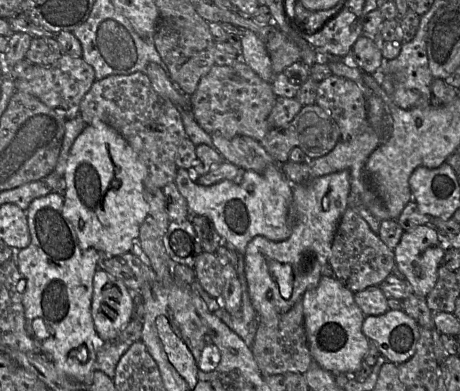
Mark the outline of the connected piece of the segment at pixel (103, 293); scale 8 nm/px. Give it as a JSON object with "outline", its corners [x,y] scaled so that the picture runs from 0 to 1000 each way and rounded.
{"outline":[[[222,688],[207,696],[198,806],[209,849],[226,872],[252,867],[291,811],[289,752],[250,706]]]}

